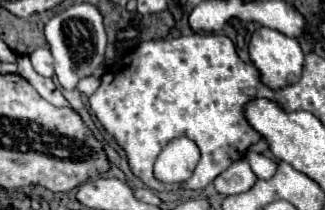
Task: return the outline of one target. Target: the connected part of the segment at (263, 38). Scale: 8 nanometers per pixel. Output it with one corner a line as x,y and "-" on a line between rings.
262,26
250,36
248,54
264,86
278,90
300,80
304,52
296,38

